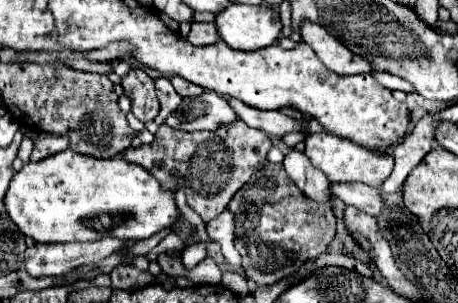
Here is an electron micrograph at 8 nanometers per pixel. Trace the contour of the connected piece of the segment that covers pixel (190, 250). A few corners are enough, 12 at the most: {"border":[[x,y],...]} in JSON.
{"border":[[194,243],[182,249],[182,263],[192,267],[206,257],[206,245]]}

